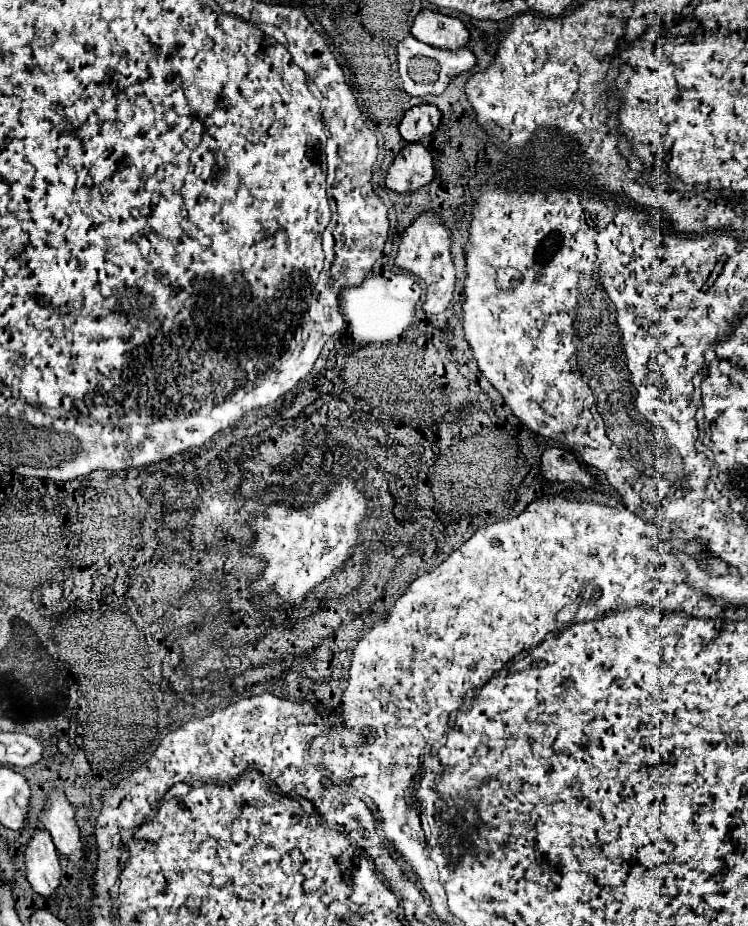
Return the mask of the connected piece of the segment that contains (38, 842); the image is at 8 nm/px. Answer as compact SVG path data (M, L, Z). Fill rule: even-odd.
M35 829L23 851L23 859L25 859L27 881L31 883L33 891L51 897L59 885L61 867L59 867L59 853L45 829Z

